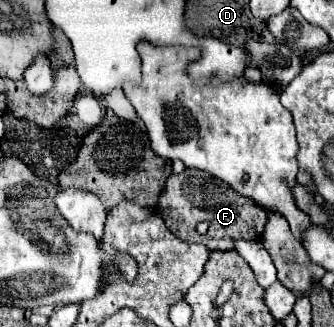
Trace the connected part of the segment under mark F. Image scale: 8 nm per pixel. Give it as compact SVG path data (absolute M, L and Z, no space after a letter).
M185 169L181 175L171 173L163 193L159 195L157 211L171 233L181 241L203 243L211 251L233 249L235 239L261 239L267 221L267 213L255 201L249 201L247 197L231 189L225 181L199 169Z

